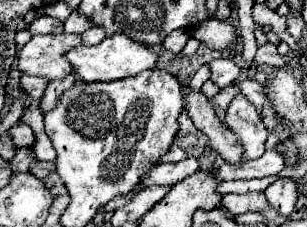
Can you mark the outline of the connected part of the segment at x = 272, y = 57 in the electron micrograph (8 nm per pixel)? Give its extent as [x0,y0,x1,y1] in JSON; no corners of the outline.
[255,42,286,68]

